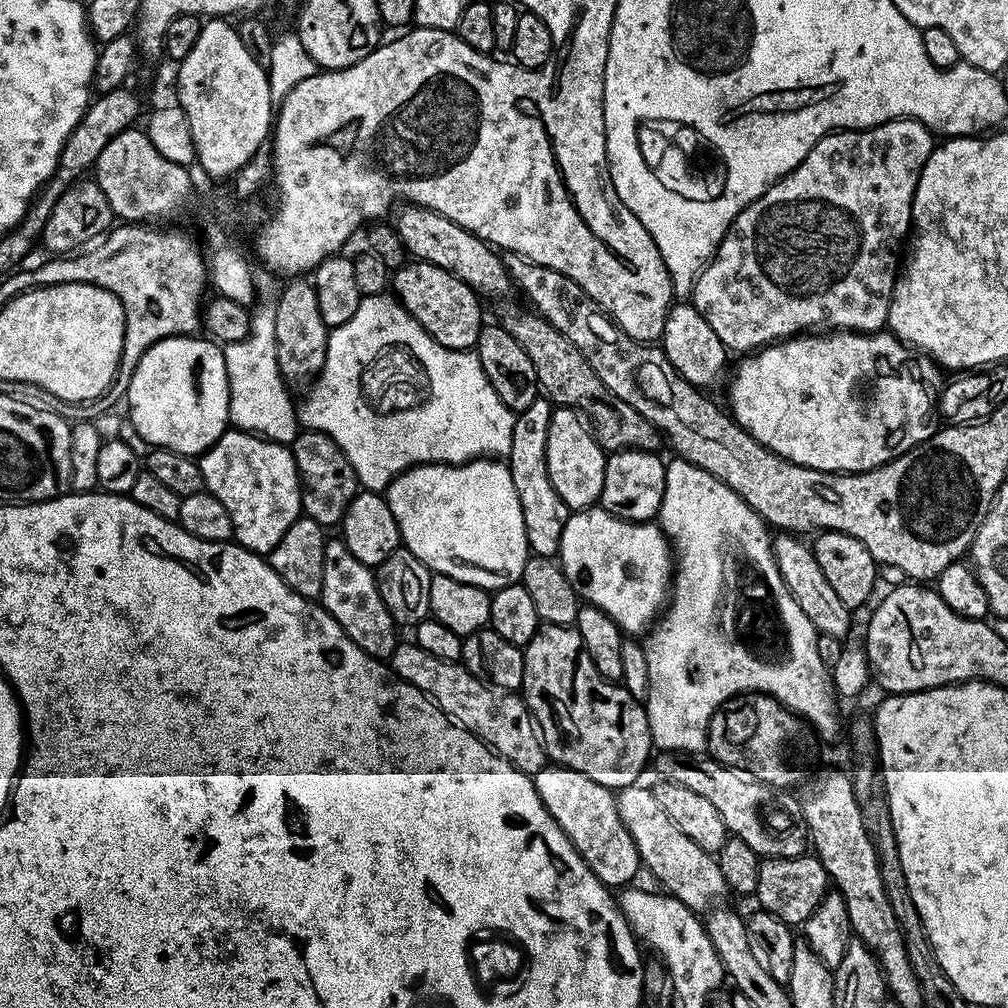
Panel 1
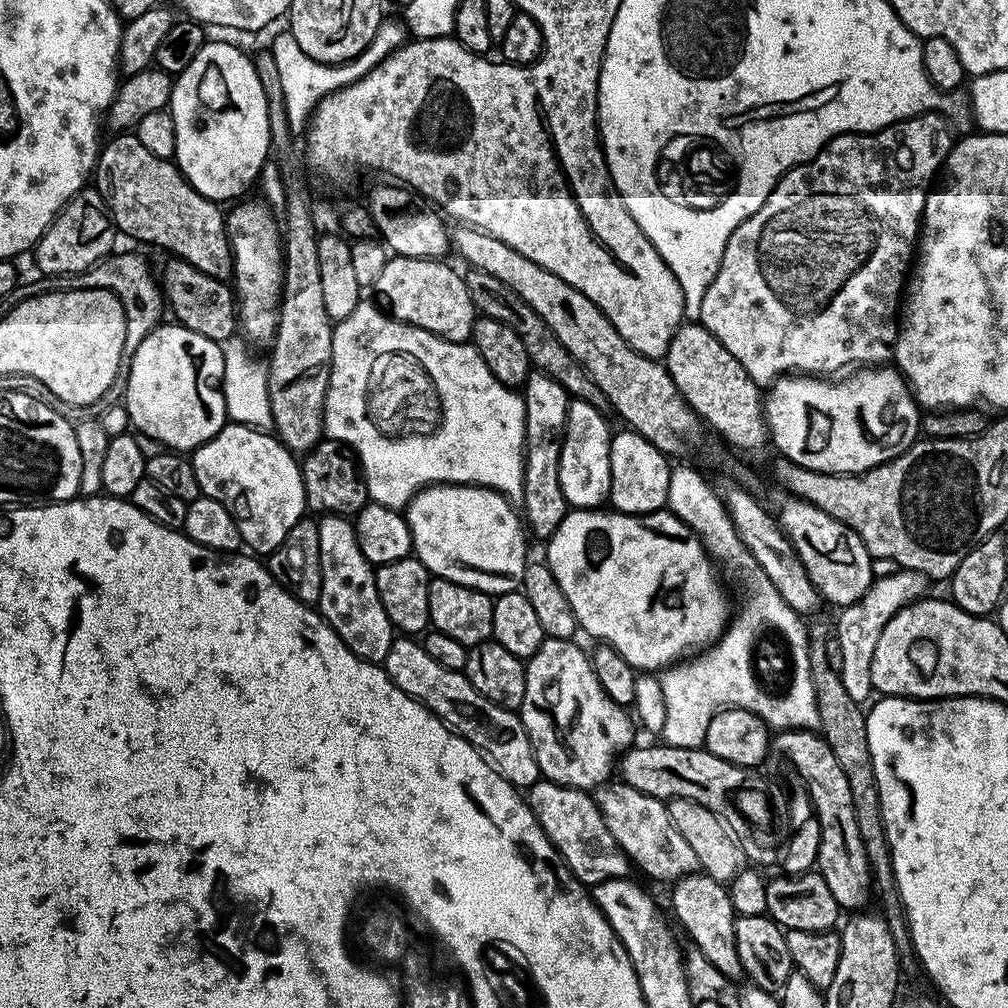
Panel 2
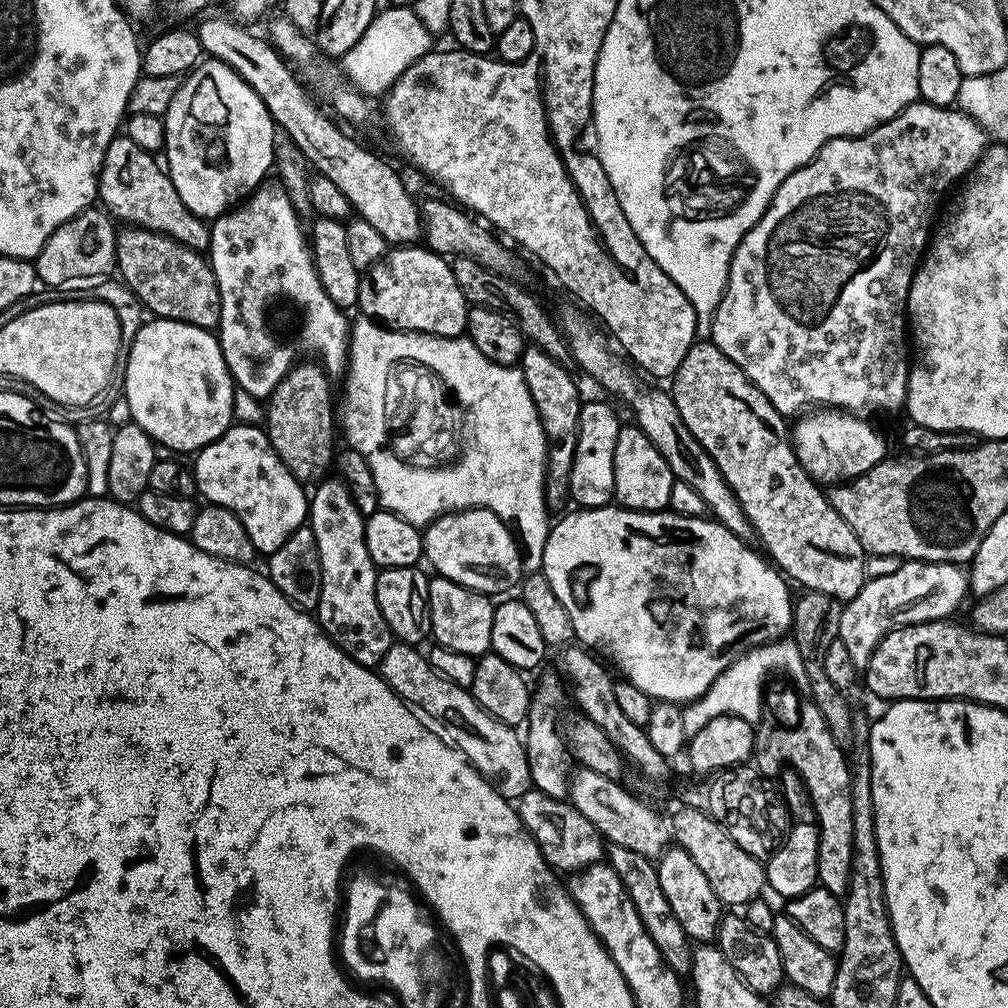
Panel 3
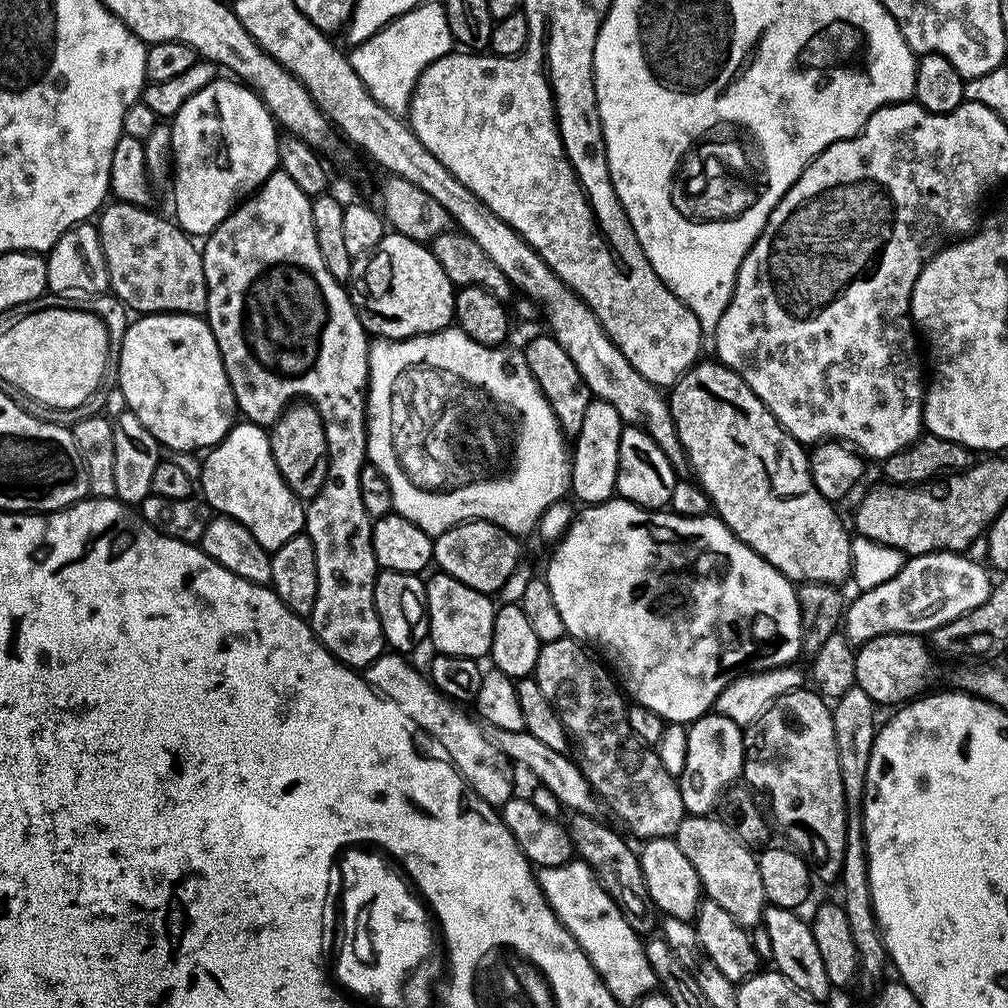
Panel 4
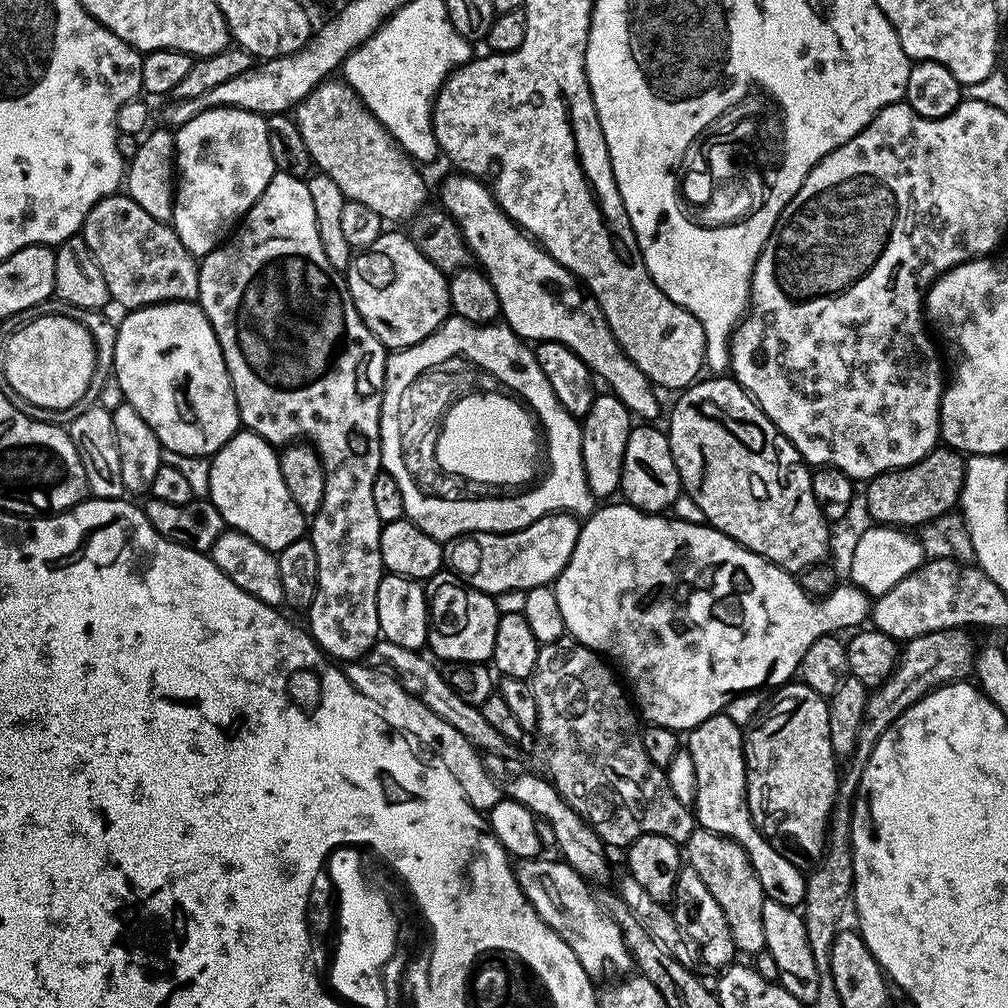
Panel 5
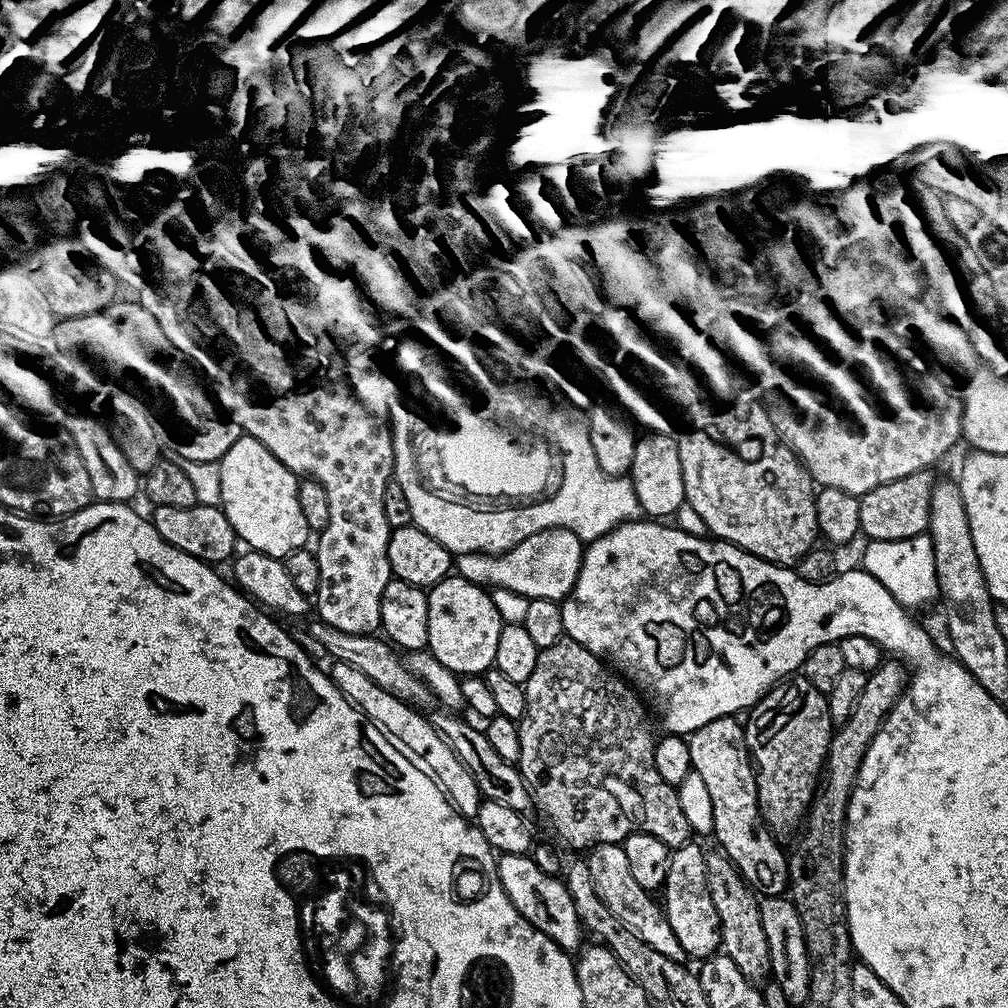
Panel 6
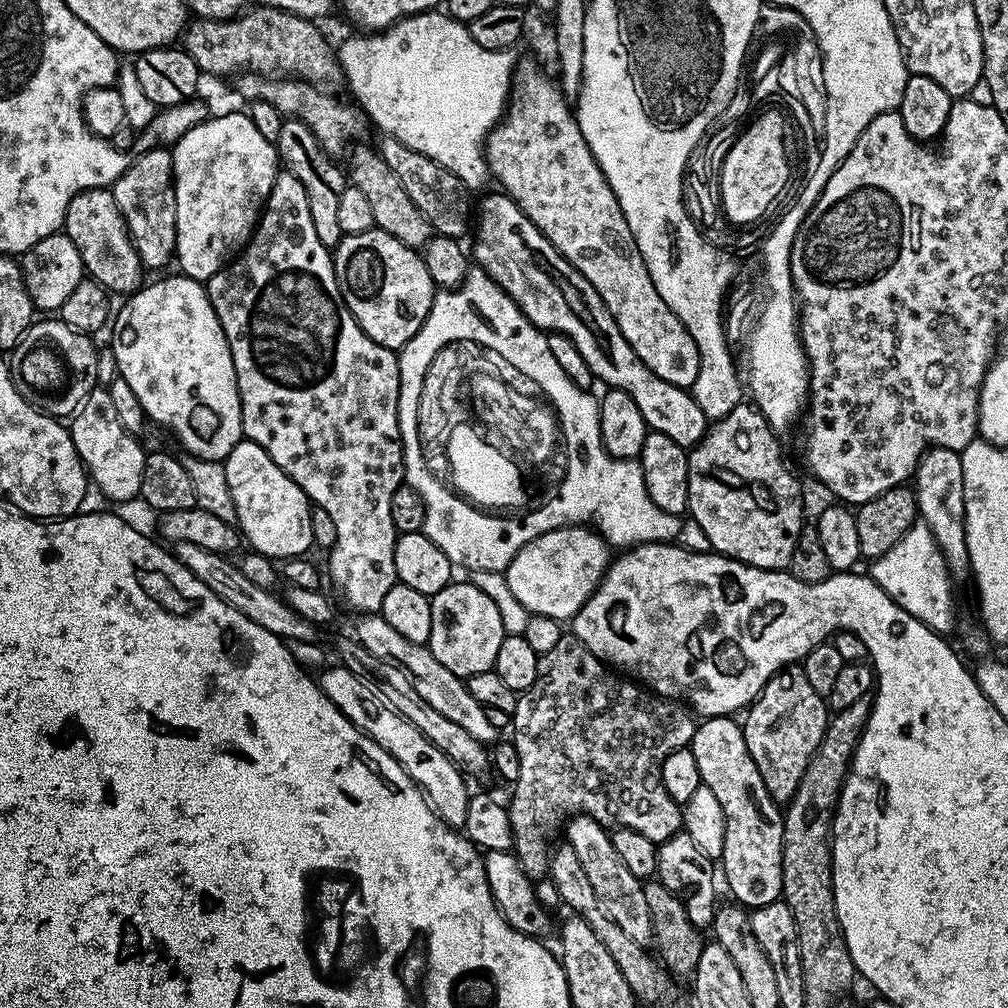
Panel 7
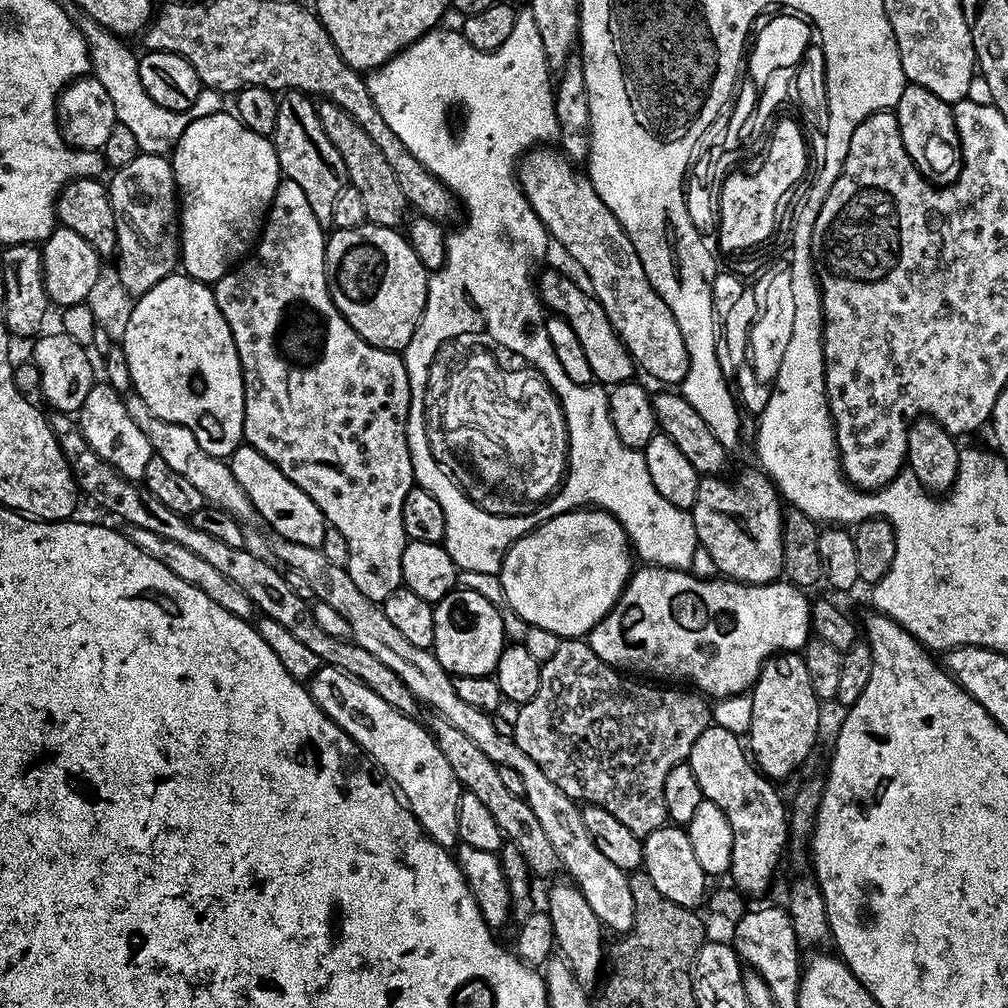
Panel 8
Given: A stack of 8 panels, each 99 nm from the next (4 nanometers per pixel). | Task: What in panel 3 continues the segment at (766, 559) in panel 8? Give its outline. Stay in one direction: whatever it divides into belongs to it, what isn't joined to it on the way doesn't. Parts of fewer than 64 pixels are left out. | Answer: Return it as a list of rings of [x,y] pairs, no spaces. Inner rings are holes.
[[[711,342],[693,343],[686,358],[682,358],[682,366],[678,366],[676,375],[671,377],[670,384],[672,401],[678,406],[678,414],[682,414],[682,422],[690,434],[702,442],[706,454],[710,454],[718,466],[722,478],[738,498],[746,518],[752,524],[755,539],[764,543],[763,551],[770,557],[771,563],[789,581],[797,580],[801,589],[830,594],[842,602],[854,599],[866,582],[864,547],[858,542],[854,530],[846,526],[838,510],[834,510],[821,485],[800,465],[796,449],[792,447],[789,425],[784,425],[787,424],[785,417],[774,410],[766,394],[762,394],[762,390],[750,382],[743,370]]]

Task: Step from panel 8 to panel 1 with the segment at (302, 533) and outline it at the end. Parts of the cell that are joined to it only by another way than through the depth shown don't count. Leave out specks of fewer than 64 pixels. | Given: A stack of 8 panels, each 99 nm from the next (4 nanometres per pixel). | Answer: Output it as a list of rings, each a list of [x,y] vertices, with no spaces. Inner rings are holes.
[[[228,430],[217,444],[212,445],[199,457],[198,463],[204,475],[205,489],[211,492],[214,498],[218,498],[218,502],[226,506],[226,514],[230,514],[235,543],[251,552],[272,552],[274,546],[278,546],[282,534],[286,534],[297,516],[301,515],[300,475],[296,472],[291,447],[265,440],[262,436],[254,436],[250,432]]]

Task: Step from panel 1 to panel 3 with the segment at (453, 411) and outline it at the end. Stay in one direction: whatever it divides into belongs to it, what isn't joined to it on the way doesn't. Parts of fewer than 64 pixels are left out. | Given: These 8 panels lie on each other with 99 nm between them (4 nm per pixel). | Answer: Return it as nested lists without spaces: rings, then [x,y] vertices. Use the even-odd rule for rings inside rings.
[[[360,318],[360,321],[353,323],[350,328],[348,337],[348,351],[350,359],[346,365],[346,375],[344,380],[344,405],[338,408],[338,424],[342,429],[342,436],[346,441],[347,447],[358,450],[358,454],[362,454],[362,458],[366,458],[366,462],[370,462],[370,474],[374,474],[374,486],[378,490],[378,498],[380,499],[380,508],[385,512],[393,512],[402,518],[406,518],[406,522],[417,526],[427,526],[440,516],[445,516],[447,512],[461,512],[464,508],[485,508],[490,510],[506,527],[513,529],[517,536],[522,554],[525,559],[530,558],[529,569],[531,571],[539,571],[544,566],[544,551],[546,550],[546,538],[550,531],[550,513],[544,507],[544,463],[546,462],[546,438],[542,434],[542,422],[536,413],[536,407],[533,400],[524,400],[524,396],[530,396],[530,392],[526,387],[525,376],[522,374],[518,366],[511,368],[504,367],[498,363],[491,363],[485,356],[473,346],[472,341],[459,336],[436,336],[426,334],[425,332],[398,332],[395,328],[386,328],[383,324],[377,324],[371,318]],[[396,356],[416,356],[416,360],[424,360],[424,364],[432,364],[432,368],[441,371],[441,376],[456,388],[456,392],[460,392],[460,398],[464,403],[464,409],[467,412],[466,420],[470,425],[470,431],[467,433],[464,447],[459,449],[458,457],[460,461],[457,464],[448,464],[445,468],[436,468],[437,466],[417,466],[407,464],[401,460],[392,460],[392,456],[388,456],[388,452],[384,452],[382,441],[384,441],[384,415],[380,412],[380,400],[384,400],[384,372],[388,369],[388,360],[393,360]]]

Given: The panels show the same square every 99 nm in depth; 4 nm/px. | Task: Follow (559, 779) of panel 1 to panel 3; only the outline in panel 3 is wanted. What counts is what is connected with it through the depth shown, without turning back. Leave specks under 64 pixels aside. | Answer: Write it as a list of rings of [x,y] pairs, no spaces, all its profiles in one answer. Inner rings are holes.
[[[531,787],[515,801],[514,807],[524,828],[532,835],[534,842],[538,842],[546,862],[557,873],[575,874],[605,859],[604,837],[596,829],[594,822],[585,818],[567,799],[550,798],[550,794],[542,794],[542,790]]]

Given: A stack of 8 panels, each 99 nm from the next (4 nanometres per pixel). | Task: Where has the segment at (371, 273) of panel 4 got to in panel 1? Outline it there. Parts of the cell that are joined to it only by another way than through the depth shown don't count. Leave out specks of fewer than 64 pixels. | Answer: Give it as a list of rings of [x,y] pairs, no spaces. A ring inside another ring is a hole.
[[[405,262],[391,273],[390,288],[400,305],[442,346],[459,352],[475,349],[482,327],[482,300],[466,282],[433,264]]]

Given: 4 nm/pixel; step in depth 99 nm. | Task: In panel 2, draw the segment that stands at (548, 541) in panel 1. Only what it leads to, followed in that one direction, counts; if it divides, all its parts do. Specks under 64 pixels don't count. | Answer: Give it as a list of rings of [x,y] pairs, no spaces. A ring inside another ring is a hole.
[[[529,371],[528,380],[522,389],[525,404],[524,440],[524,498],[522,501],[522,520],[527,531],[547,542],[562,526],[570,506],[566,494],[562,494],[562,482],[558,482],[558,462],[562,458],[562,442],[568,417],[568,392],[554,378],[545,372]]]

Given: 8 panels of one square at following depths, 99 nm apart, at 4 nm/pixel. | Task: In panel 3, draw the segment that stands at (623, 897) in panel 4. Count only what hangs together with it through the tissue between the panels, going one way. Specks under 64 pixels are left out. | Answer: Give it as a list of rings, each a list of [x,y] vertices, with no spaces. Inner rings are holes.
[[[614,844],[607,849],[606,863],[612,867],[614,874],[618,874],[626,894],[630,894],[630,902],[634,902],[634,910],[638,910],[638,918],[642,918],[646,934],[654,938],[654,946],[658,946],[658,954],[664,959],[664,963],[668,964],[677,976],[687,977],[692,971],[690,941],[678,923],[678,918],[674,918],[674,910],[670,910],[670,902],[666,902],[666,894],[662,894],[653,857],[643,856],[626,846]]]

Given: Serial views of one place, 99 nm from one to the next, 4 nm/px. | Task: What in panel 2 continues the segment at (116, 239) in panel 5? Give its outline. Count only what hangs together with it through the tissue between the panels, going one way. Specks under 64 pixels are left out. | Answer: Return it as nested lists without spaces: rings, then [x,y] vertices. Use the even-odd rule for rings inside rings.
[[[168,258],[168,261],[158,268],[158,280],[162,285],[167,307],[176,315],[173,316],[175,323],[194,330],[194,334],[202,334],[202,338],[217,342],[231,341],[235,337],[232,335],[237,335],[236,297],[225,281],[210,274],[202,274],[202,270],[190,266],[190,262],[175,258]]]

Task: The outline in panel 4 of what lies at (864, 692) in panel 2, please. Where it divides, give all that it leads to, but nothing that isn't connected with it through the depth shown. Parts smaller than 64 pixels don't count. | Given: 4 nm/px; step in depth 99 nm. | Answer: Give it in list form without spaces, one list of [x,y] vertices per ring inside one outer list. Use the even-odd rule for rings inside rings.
[[[931,552],[905,559],[894,578],[881,580],[878,586],[856,594],[853,600],[851,597],[842,621],[844,635],[859,646],[901,630],[931,634],[946,622],[982,606],[990,598],[994,580],[988,577],[989,569],[983,563],[970,557],[959,552]]]

